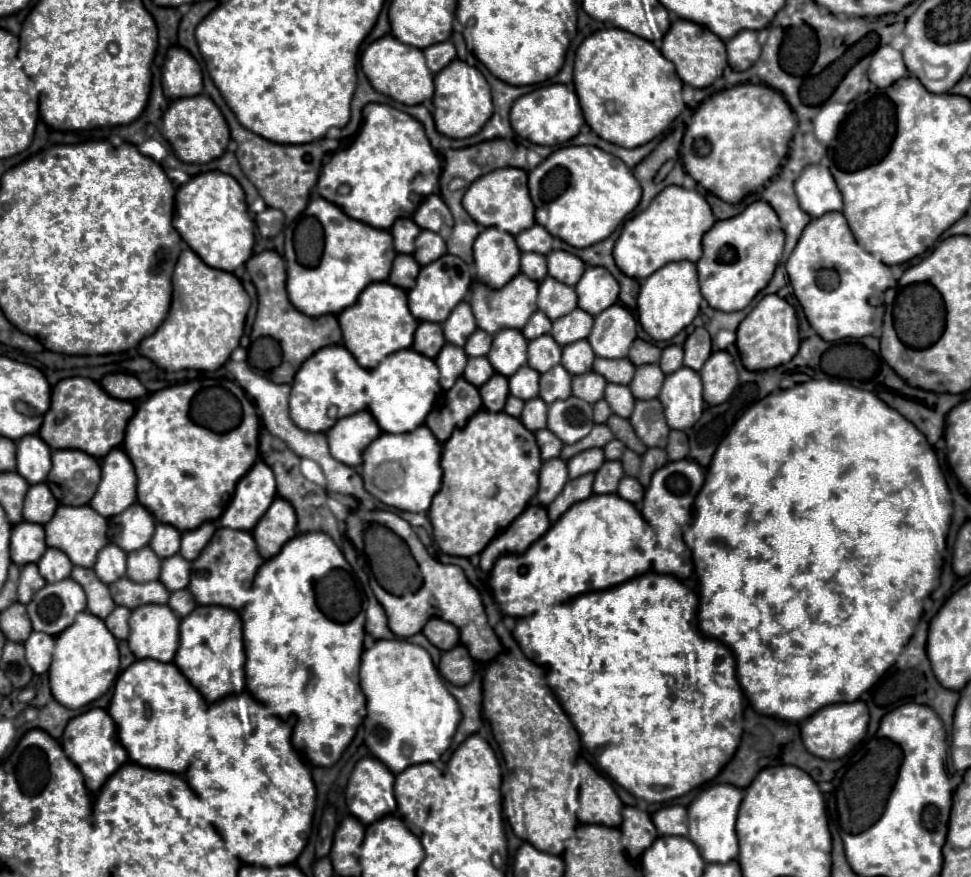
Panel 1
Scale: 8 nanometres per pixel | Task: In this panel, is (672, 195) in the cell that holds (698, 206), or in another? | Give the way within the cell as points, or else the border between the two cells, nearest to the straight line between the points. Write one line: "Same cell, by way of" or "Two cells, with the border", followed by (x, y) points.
Same cell, by way of (692, 197)

